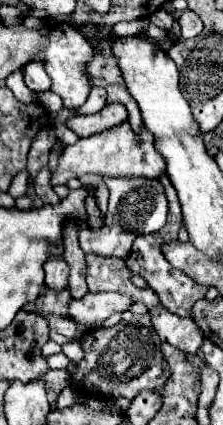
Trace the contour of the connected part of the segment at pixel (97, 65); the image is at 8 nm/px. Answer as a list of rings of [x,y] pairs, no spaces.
[[[103,38],[93,48],[93,58],[87,64],[87,76],[91,80],[91,86],[101,86],[107,90],[107,104],[123,104],[129,110],[129,124],[133,132],[141,132],[141,112],[129,90],[125,88],[125,80],[121,76],[121,68],[117,64],[117,58],[113,58],[113,38]]]

